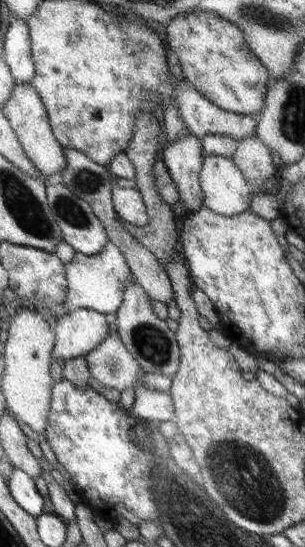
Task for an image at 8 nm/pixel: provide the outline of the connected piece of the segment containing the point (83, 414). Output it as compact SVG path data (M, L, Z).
M64 378L53 382L44 440L50 445L59 468L94 515L112 523L126 519L138 527L140 521L146 520L157 524L157 508L148 477L154 461L128 437L128 429L136 424L147 423L109 403L92 388L74 388Z

